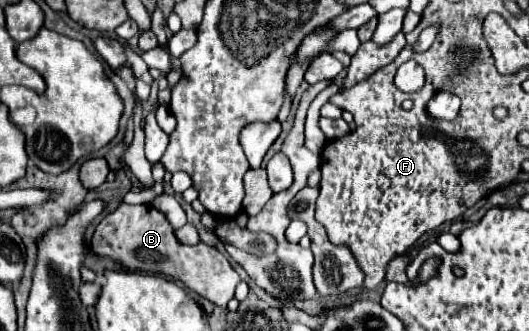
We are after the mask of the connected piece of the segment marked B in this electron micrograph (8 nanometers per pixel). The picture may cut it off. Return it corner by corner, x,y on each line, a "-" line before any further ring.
120,203
118,209
106,215
96,227
90,239
90,249
96,257
112,259
128,271
160,273
170,279
178,279
188,289
192,289
194,293
212,301
218,307
228,305
228,301
234,297
236,285
240,283
238,273
232,269
228,259
220,251
204,243
198,243
194,247
182,245
174,237
174,229
168,223
168,219
158,209
148,205

